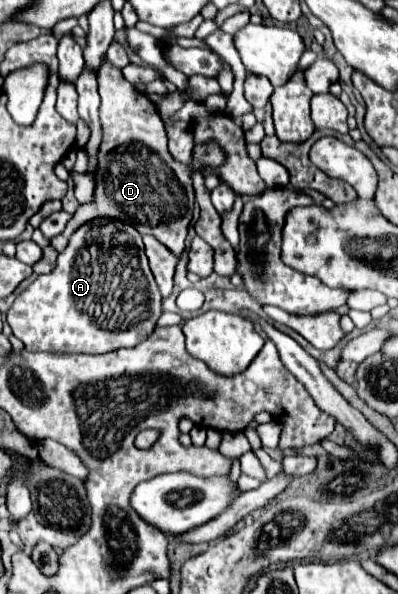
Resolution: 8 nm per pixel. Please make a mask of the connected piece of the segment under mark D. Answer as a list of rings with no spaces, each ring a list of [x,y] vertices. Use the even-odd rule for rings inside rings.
[[[104,62],[102,64],[102,70],[97,73],[97,82],[98,82],[98,92],[101,99],[101,104],[99,108],[99,115],[102,124],[102,150],[100,150],[100,154],[98,154],[98,170],[96,170],[96,192],[94,192],[94,202],[92,204],[82,204],[78,210],[76,210],[76,214],[74,214],[74,218],[70,218],[70,222],[66,224],[66,228],[64,228],[64,232],[62,234],[58,234],[58,236],[54,236],[52,240],[50,240],[50,246],[52,248],[56,248],[58,252],[62,252],[64,248],[66,248],[66,244],[68,244],[68,238],[70,238],[70,234],[78,228],[78,226],[82,226],[84,222],[88,222],[88,220],[92,220],[92,218],[100,218],[100,216],[106,216],[106,218],[118,218],[118,220],[124,220],[124,222],[130,222],[140,234],[152,234],[154,238],[158,238],[166,248],[170,248],[170,252],[172,254],[176,254],[176,256],[180,256],[182,252],[184,252],[184,242],[186,242],[186,236],[188,236],[188,224],[190,224],[190,220],[192,220],[192,210],[194,210],[194,188],[192,185],[192,171],[196,170],[201,172],[204,168],[218,168],[218,166],[222,166],[224,164],[224,160],[226,160],[226,152],[214,142],[214,140],[210,140],[210,142],[204,142],[204,144],[196,144],[196,149],[193,149],[193,160],[192,164],[182,164],[182,162],[176,162],[172,156],[170,156],[170,152],[168,152],[168,146],[166,146],[166,134],[164,134],[164,126],[162,126],[162,120],[160,120],[160,114],[158,114],[158,108],[156,108],[156,104],[154,102],[150,102],[148,98],[146,98],[146,94],[142,96],[142,92],[138,92],[135,90],[133,85],[124,79],[124,74],[122,74],[122,70],[120,68],[116,68],[116,66],[112,66],[110,62]],[[146,120],[152,120],[152,122],[156,122],[156,120],[160,120],[160,130],[144,130],[144,126],[146,126]]]

